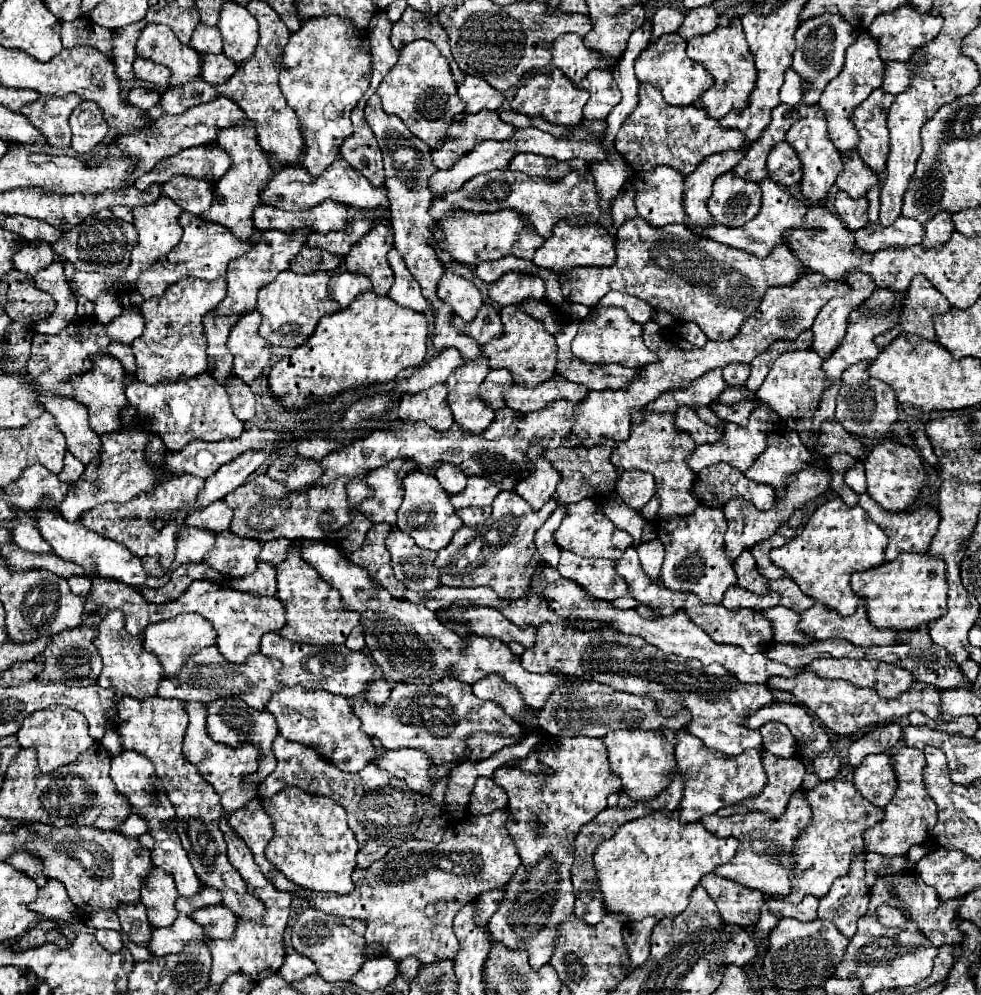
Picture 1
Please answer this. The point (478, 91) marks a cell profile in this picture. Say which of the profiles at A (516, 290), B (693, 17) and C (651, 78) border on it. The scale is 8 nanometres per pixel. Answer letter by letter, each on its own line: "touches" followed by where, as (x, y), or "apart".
A: apart
B: apart
C: apart

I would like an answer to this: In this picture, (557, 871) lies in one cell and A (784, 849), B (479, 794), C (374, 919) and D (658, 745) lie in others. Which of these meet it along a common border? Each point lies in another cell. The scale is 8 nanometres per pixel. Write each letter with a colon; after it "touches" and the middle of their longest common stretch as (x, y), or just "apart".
A: apart
B: touches (501, 790)
C: touches (514, 841)
D: touches (610, 765)

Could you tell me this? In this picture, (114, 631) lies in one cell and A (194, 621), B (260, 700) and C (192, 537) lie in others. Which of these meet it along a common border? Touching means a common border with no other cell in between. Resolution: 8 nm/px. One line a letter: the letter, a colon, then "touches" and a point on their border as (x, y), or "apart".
A: touches (152, 653)
B: touches (158, 685)
C: apart

